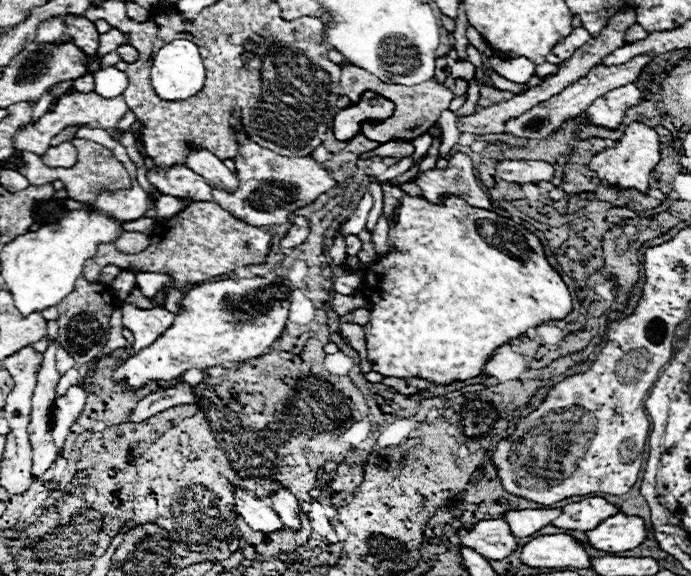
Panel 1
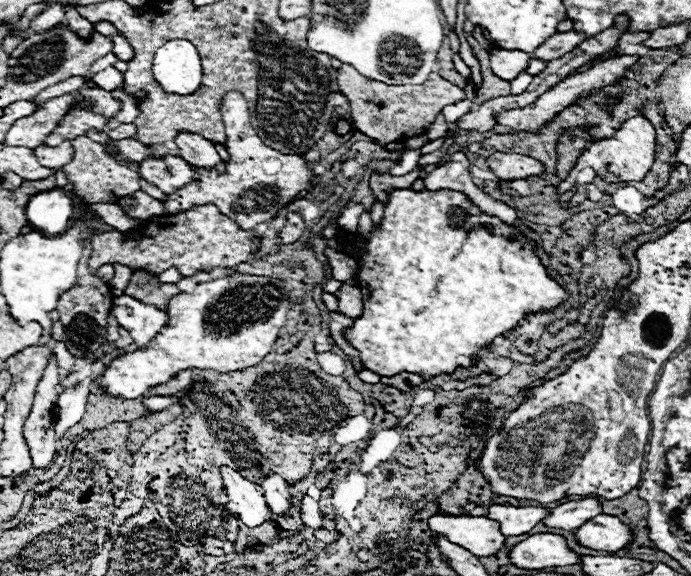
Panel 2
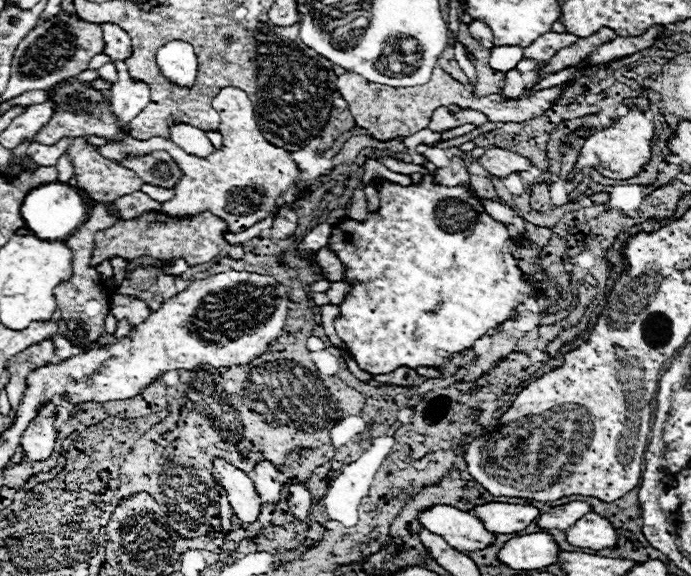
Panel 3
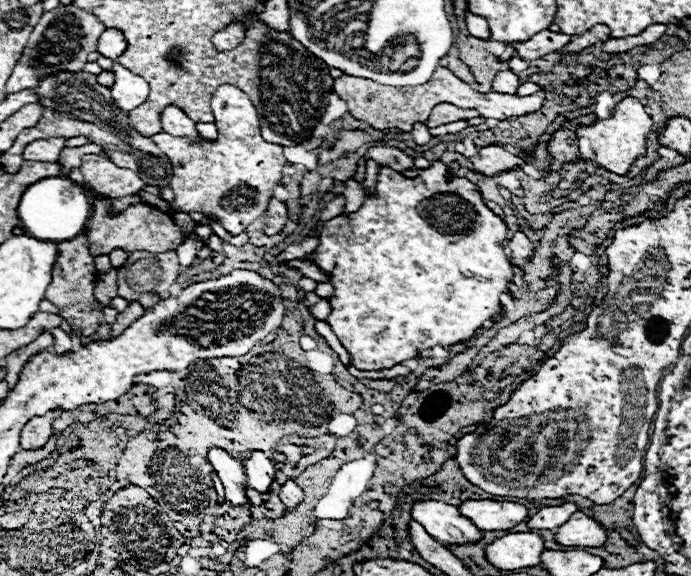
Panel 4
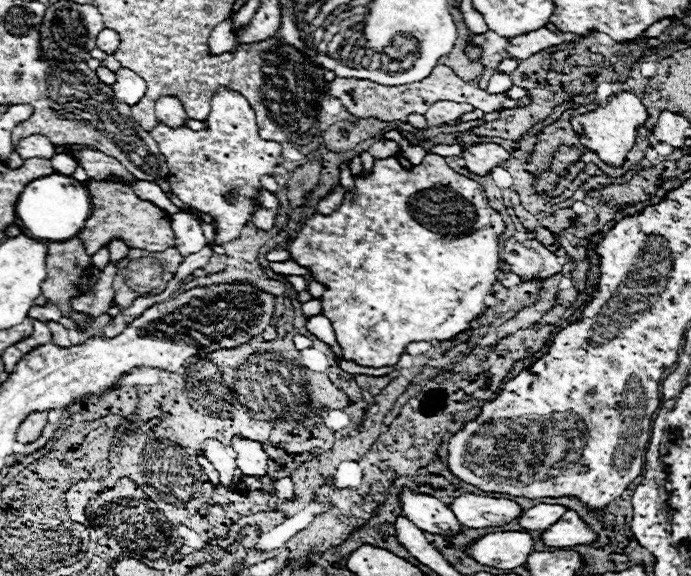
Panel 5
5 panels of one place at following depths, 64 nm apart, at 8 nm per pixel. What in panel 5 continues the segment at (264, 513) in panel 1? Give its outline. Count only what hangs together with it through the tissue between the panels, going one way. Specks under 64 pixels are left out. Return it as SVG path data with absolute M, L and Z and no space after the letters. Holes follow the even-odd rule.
M206 440L206 444L204 444L204 456L218 470L220 482L224 484L224 488L230 488L232 486L232 478L238 472L236 458L234 458L234 450L222 446L218 440Z

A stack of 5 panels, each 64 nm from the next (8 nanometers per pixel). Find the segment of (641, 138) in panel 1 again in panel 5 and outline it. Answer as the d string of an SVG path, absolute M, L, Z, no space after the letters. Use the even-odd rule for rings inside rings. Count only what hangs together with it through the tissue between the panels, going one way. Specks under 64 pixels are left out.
M622 92L622 94L614 96L604 108L596 108L594 112L572 118L572 128L578 132L584 148L598 154L598 158L602 162L606 162L608 166L620 168L626 162L626 154L634 148L638 128L644 126L646 118L648 118L648 112L646 112L642 100L632 92Z

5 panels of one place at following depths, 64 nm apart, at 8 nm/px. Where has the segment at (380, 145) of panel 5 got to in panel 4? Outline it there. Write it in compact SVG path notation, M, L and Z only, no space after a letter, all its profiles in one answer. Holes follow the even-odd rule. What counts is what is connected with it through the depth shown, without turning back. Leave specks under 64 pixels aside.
M376 146L368 150L368 158L376 160L382 166L390 166L396 172L406 172L410 168L414 168L414 162L408 154L404 154L402 150L390 148L390 146Z

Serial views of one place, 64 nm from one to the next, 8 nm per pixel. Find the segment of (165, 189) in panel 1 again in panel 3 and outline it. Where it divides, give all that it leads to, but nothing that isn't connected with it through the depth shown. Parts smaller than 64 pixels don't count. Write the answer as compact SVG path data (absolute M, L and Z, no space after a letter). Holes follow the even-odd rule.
M164 150L150 152L134 160L122 160L120 164L134 170L144 182L160 188L176 188L176 184L184 176L180 166L174 162L174 158Z

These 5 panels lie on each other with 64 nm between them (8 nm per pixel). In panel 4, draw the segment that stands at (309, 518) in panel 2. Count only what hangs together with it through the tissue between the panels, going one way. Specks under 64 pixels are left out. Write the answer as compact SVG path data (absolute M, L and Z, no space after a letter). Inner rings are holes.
M288 480L286 484L282 484L278 496L286 504L286 508L296 508L304 500L304 490L294 480Z

